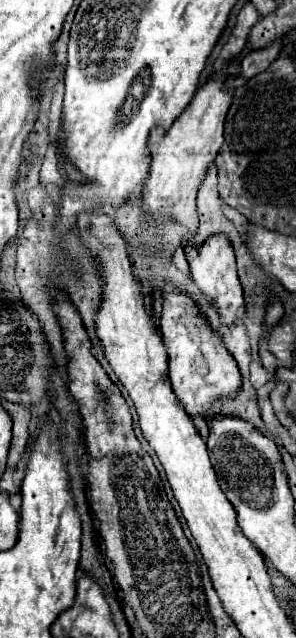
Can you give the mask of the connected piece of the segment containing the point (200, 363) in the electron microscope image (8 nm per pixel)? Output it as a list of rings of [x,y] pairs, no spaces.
[[[166,289],[160,333],[168,351],[172,389],[188,415],[208,417],[218,399],[228,399],[240,391],[242,377],[234,357],[222,345],[222,339],[208,327],[194,301],[186,293],[178,289]]]

